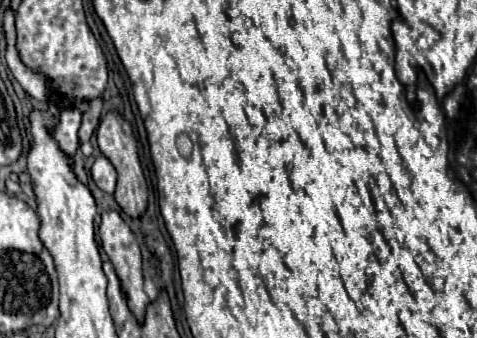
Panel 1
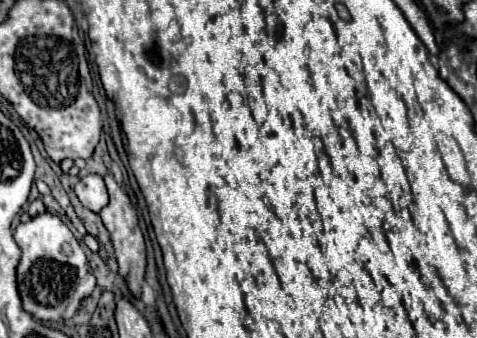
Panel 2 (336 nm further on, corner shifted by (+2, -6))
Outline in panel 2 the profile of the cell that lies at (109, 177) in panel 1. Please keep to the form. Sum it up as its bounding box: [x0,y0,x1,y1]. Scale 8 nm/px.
[75,174,109,212]

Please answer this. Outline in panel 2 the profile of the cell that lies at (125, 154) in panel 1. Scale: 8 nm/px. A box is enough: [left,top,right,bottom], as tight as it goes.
[99,174,145,298]

